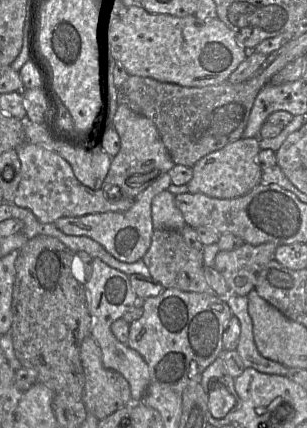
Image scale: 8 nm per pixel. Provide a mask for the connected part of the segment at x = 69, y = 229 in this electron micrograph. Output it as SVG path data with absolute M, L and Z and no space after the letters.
M168 173L159 176L152 184L134 198L131 208L124 212L94 213L84 216L63 217L53 224L64 234L86 236L99 243L110 255L121 262L133 263L142 260L151 244L154 232L151 203L162 191L168 190L171 179Z

